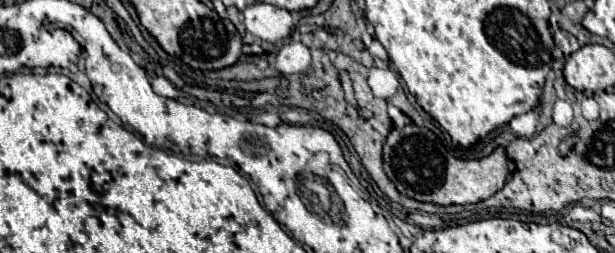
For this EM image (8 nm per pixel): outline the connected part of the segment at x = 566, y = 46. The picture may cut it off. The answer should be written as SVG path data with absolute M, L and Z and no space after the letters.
M559 30L553 35L554 42L565 56L570 55L580 48L578 40L572 34L565 30Z

